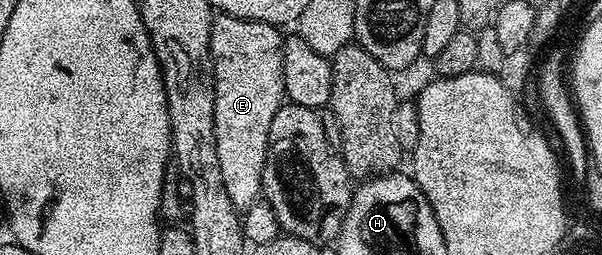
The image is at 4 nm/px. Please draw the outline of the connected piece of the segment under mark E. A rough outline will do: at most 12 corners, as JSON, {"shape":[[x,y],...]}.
{"shape":[[212,22],[214,139],[238,211],[262,197],[285,38]]}

